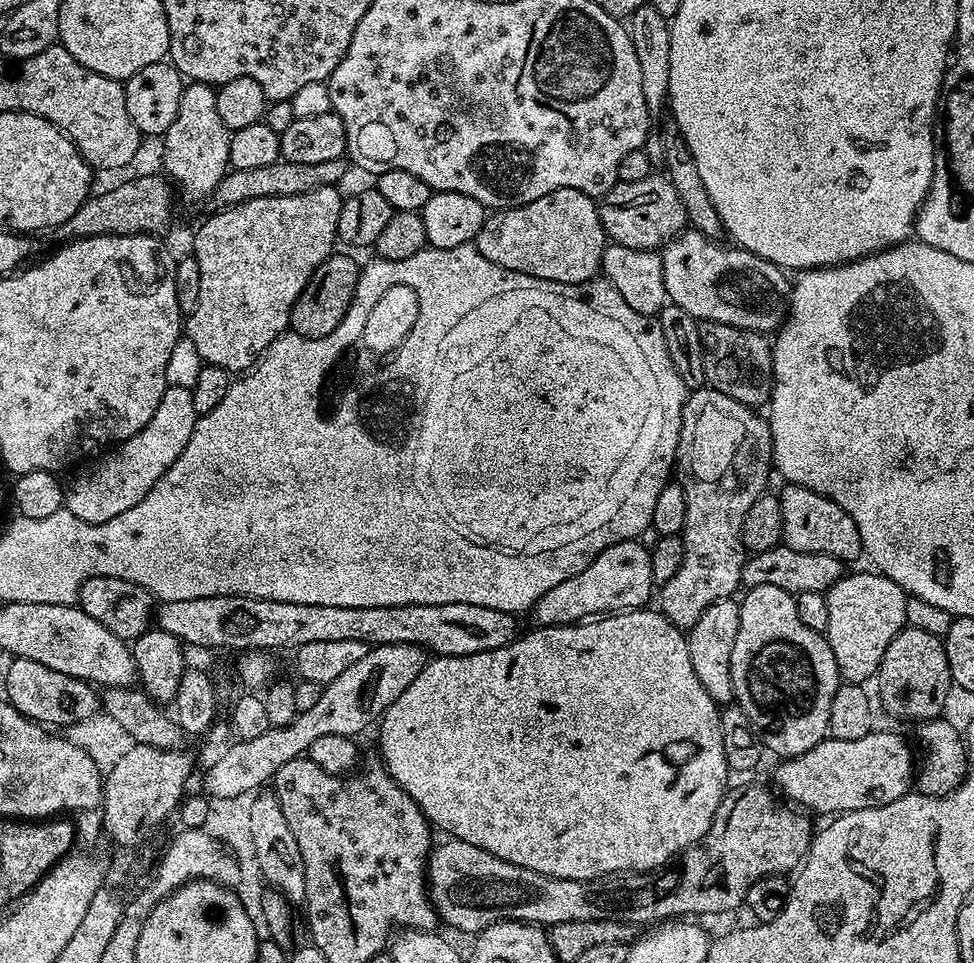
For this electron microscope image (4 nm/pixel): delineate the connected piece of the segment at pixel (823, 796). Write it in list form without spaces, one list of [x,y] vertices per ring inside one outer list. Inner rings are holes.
[[[873,730],[853,740],[825,738],[806,754],[789,756],[777,764],[775,787],[784,791],[793,805],[809,813],[839,814],[886,806],[914,788],[912,748],[896,732]]]

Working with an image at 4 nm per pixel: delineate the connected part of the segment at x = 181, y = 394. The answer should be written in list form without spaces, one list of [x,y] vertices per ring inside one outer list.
[[[169,383],[162,394],[162,402],[158,402],[158,410],[154,410],[154,418],[150,418],[138,434],[96,458],[101,460],[85,463],[79,469],[81,472],[72,481],[67,481],[64,503],[68,511],[79,520],[101,524],[110,518],[118,518],[118,514],[122,514],[122,510],[130,510],[130,506],[138,506],[138,502],[150,494],[154,482],[158,482],[158,478],[174,466],[178,454],[186,450],[186,442],[190,442],[190,434],[194,434],[197,419],[191,387]]]

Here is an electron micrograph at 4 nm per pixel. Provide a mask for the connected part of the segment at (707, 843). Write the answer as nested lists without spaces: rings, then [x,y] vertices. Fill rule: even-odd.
[[[764,788],[732,791],[725,791],[710,830],[682,853],[678,860],[680,869],[670,873],[664,889],[653,896],[648,896],[650,876],[646,872],[615,872],[612,876],[600,876],[597,880],[563,880],[514,866],[514,862],[506,862],[478,846],[470,846],[470,842],[451,838],[445,839],[445,844],[437,843],[429,855],[426,869],[428,895],[436,907],[437,917],[443,923],[445,920],[450,927],[461,928],[464,932],[472,932],[471,934],[480,933],[497,920],[521,920],[523,924],[541,926],[551,926],[558,922],[613,920],[637,926],[636,924],[655,925],[673,918],[700,918],[696,916],[732,912],[739,904],[741,907],[747,901],[748,891],[754,882],[764,876],[782,876],[799,869],[804,857],[808,855],[808,847],[811,846],[814,835],[814,827],[807,820],[809,817],[803,811],[789,806],[783,799],[776,800],[775,791],[767,792]]]

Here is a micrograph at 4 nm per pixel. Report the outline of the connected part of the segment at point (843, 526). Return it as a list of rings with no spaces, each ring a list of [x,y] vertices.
[[[785,483],[783,487],[784,489],[779,489],[778,492],[782,510],[782,530],[784,531],[783,547],[802,554],[830,554],[841,562],[861,559],[862,549],[858,538],[858,526],[854,526],[854,518],[850,518],[850,514],[846,514],[846,510],[842,510],[842,506],[838,506],[830,498],[826,498],[806,486]]]

